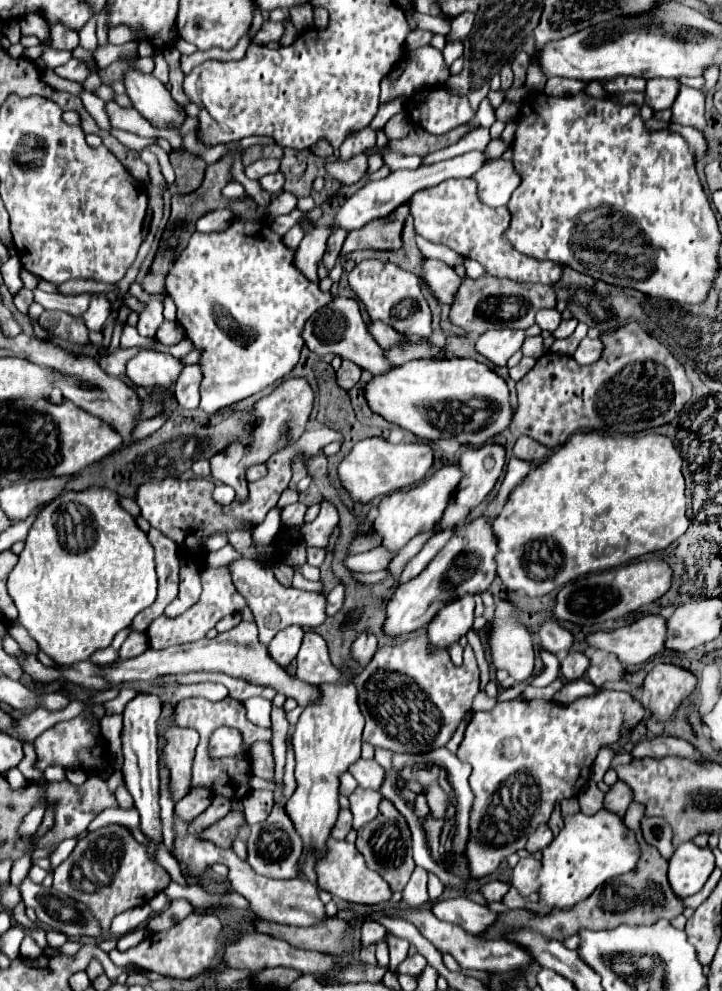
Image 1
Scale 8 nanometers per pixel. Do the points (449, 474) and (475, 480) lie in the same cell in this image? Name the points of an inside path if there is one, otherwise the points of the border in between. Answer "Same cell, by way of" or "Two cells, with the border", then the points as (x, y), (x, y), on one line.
Two cells, with the border (435, 530), (435, 526), (440, 522), (444, 511), (449, 507), (455, 492), (458, 490), (458, 485), (465, 478), (465, 473), (462, 471), (459, 462)

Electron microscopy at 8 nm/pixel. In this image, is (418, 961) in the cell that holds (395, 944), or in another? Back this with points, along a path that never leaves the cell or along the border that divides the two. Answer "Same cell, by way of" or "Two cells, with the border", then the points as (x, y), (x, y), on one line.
Two cells, with the border (397, 974), (397, 968), (404, 962), (404, 959), (406, 959), (406, 957), (408, 956)

